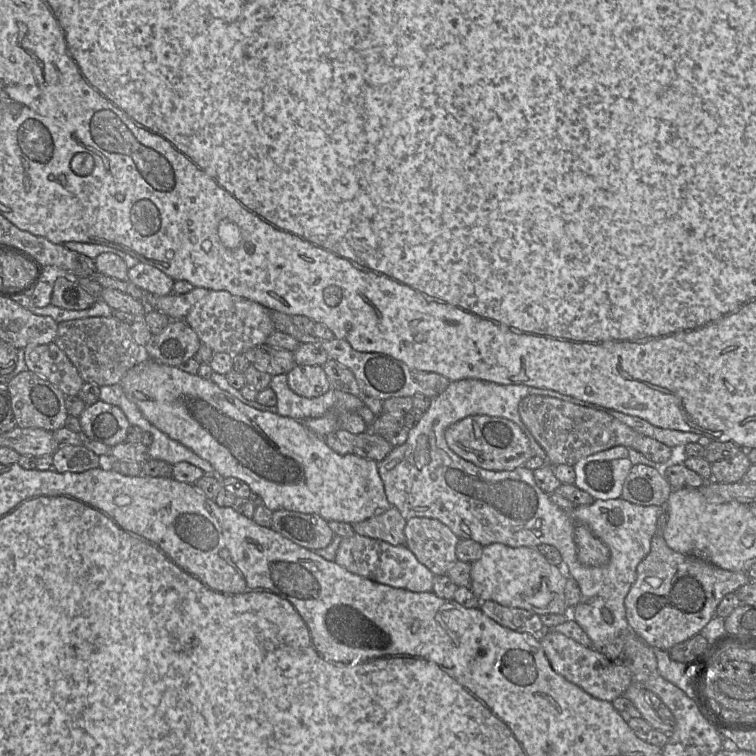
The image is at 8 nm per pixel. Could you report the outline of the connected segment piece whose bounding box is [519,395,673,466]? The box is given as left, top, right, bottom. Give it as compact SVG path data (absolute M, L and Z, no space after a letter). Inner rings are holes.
M530 395L525 397L519 404L519 415L529 429L538 444L545 450L548 463L551 466L561 464L574 466L579 460L615 446L633 448L645 457L658 464L664 464L673 455L673 449L664 443L651 437L642 435L634 429L616 419L613 415L605 412L604 407L588 404L587 401L575 404L555 397L543 395Z

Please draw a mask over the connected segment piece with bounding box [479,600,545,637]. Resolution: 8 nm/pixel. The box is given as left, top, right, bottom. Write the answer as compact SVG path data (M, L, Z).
M491 600L482 601L479 609L499 625L519 633L527 633L538 637L545 630L540 616L531 611L502 606Z

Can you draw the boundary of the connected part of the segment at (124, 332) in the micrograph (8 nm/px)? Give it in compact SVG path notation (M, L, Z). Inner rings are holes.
M89 317L60 322L54 342L67 355L84 382L96 383L99 387L119 384L125 373L144 356L143 348L132 337L131 324L114 317Z

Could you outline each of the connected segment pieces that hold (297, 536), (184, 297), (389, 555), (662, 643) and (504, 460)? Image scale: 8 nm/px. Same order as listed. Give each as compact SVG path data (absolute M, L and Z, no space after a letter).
M275 510L271 528L292 542L312 551L327 547L334 533L328 521L318 515L292 510Z
M194 287L185 294L147 295L145 303L148 309L166 315L172 321L183 321L189 325L196 332L201 343L209 346L215 353L245 354L251 349L266 344L269 335L276 330L270 309L227 291Z
M354 534L342 538L334 560L353 574L371 581L411 592L430 592L435 575L405 545L391 545L383 540Z
M664 512L658 520L650 552L638 564L636 580L624 601L630 630L652 648L664 651L699 634L716 615L723 597L751 581L745 572L722 569L672 550L663 538L666 522Z
M468 416L451 424L444 435L449 448L454 453L485 470L514 470L535 456L526 434L516 423L503 417Z

